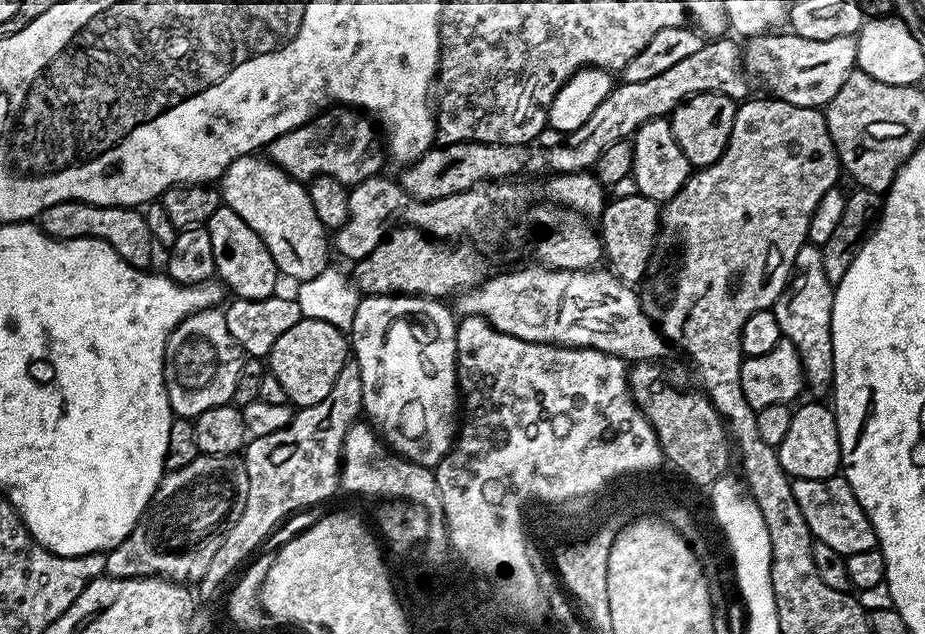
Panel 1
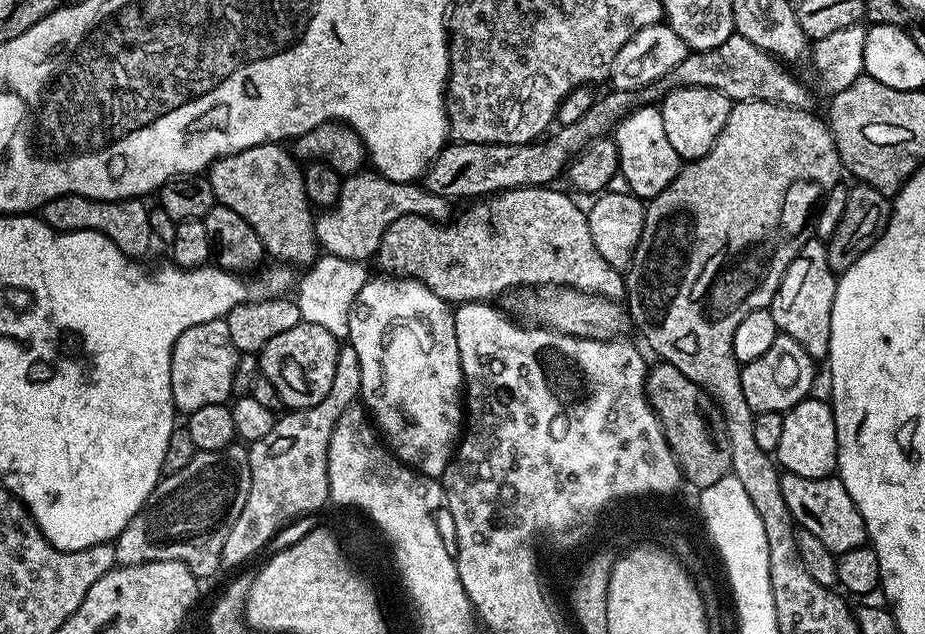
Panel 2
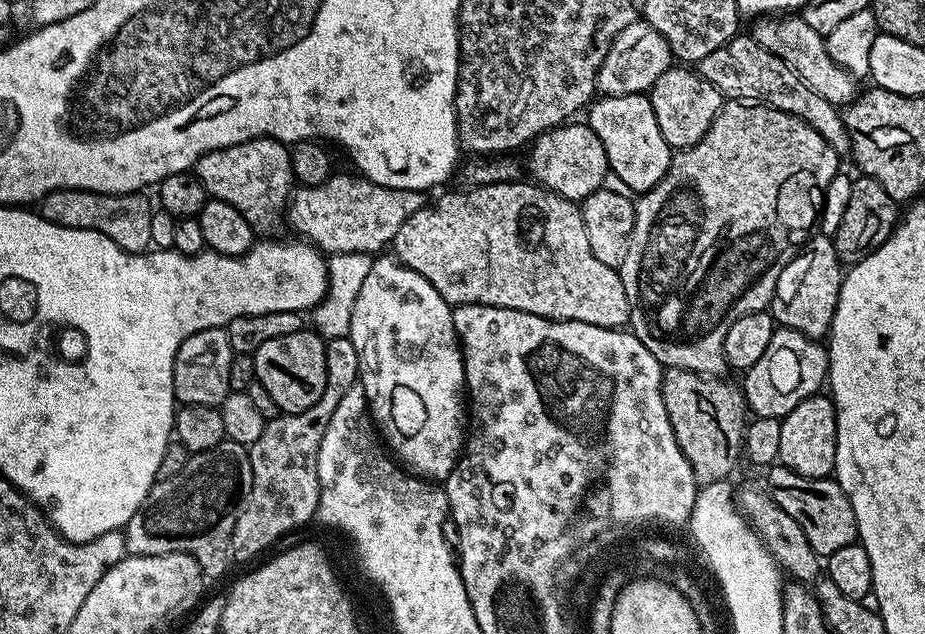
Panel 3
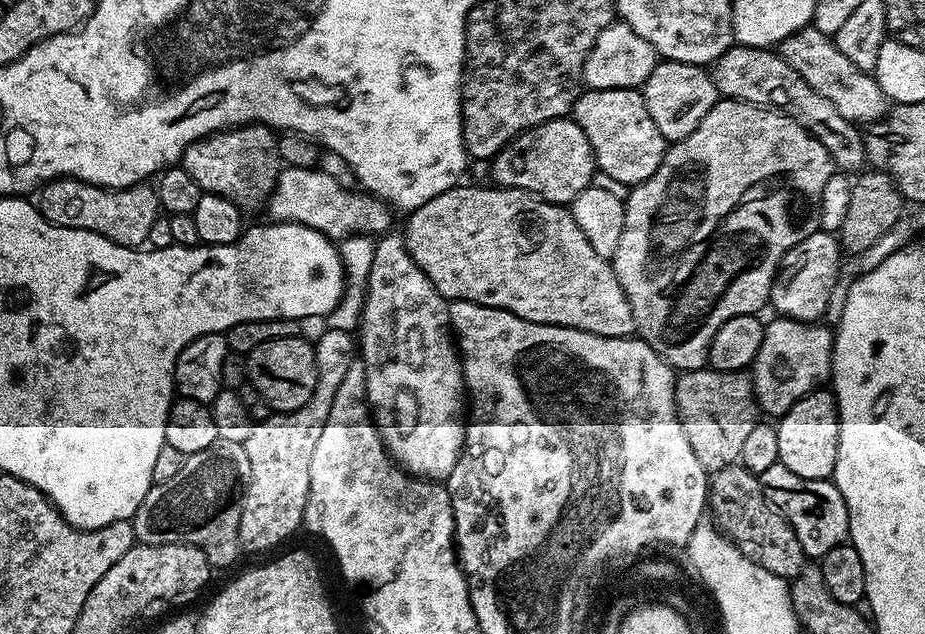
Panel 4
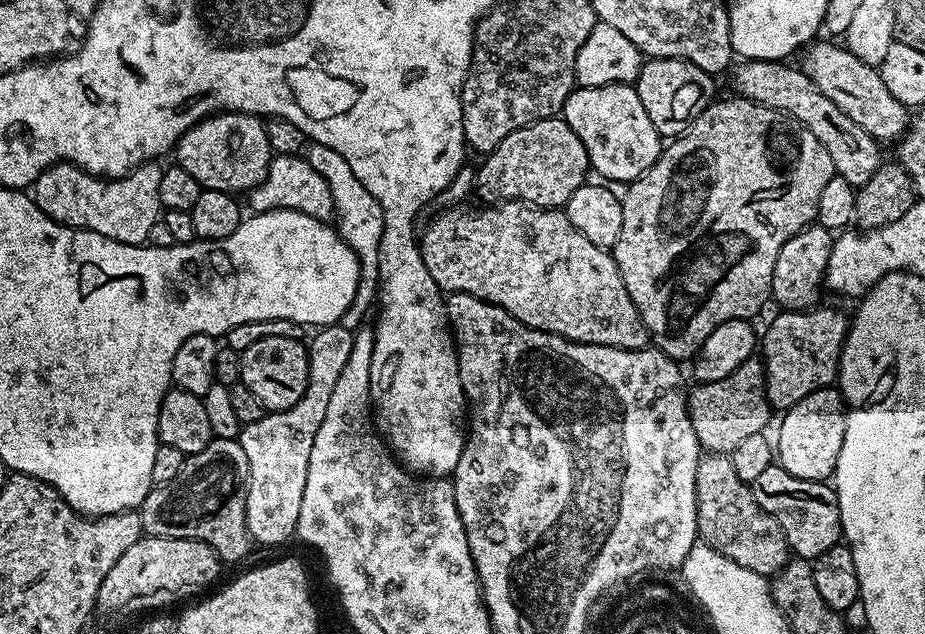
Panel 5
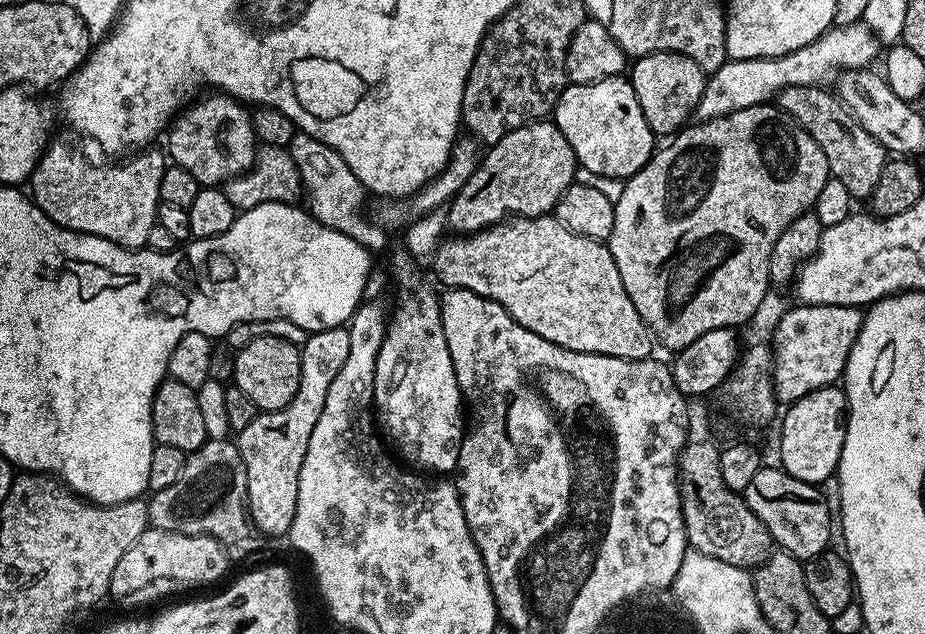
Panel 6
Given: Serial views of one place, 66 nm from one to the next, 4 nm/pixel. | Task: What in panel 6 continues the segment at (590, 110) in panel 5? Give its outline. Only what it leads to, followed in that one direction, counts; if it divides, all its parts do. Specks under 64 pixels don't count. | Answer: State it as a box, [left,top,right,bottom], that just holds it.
[554,75,654,181]

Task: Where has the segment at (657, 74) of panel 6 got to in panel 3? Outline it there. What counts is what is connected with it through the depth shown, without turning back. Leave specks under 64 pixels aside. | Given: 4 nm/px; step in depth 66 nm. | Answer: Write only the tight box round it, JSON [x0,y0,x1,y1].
[650,66,726,150]

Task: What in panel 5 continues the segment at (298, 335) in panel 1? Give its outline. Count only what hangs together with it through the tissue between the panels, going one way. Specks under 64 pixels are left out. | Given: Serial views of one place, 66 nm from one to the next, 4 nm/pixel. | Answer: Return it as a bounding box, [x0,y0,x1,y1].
[239,336,310,412]

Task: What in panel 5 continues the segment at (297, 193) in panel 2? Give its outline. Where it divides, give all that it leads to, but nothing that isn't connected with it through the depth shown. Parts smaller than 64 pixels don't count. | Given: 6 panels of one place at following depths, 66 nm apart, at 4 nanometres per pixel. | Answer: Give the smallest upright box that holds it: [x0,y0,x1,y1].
[175,112,273,194]

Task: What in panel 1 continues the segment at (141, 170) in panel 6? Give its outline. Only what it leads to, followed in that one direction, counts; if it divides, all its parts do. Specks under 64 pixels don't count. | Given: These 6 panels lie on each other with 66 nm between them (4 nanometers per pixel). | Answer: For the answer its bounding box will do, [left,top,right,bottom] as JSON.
[38,200,154,269]

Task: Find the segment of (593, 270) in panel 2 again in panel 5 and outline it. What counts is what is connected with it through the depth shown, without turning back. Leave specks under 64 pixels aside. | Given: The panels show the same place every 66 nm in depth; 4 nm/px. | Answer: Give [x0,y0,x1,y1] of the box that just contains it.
[418,200,650,350]

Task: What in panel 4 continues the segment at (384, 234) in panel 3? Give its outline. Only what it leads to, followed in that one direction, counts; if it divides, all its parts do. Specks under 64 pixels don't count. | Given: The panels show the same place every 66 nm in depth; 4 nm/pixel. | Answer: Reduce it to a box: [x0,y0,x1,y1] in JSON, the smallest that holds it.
[266,166,393,242]

